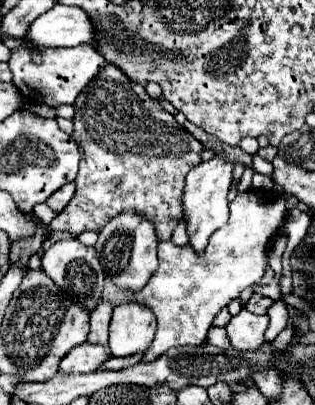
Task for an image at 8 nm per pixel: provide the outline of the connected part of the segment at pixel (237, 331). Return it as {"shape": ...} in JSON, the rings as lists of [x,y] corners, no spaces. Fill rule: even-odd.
{"shape":[[[241,310],[237,316],[231,318],[227,324],[227,334],[231,346],[235,350],[259,350],[263,344],[263,334],[269,326],[269,316],[253,314],[249,310]]]}

